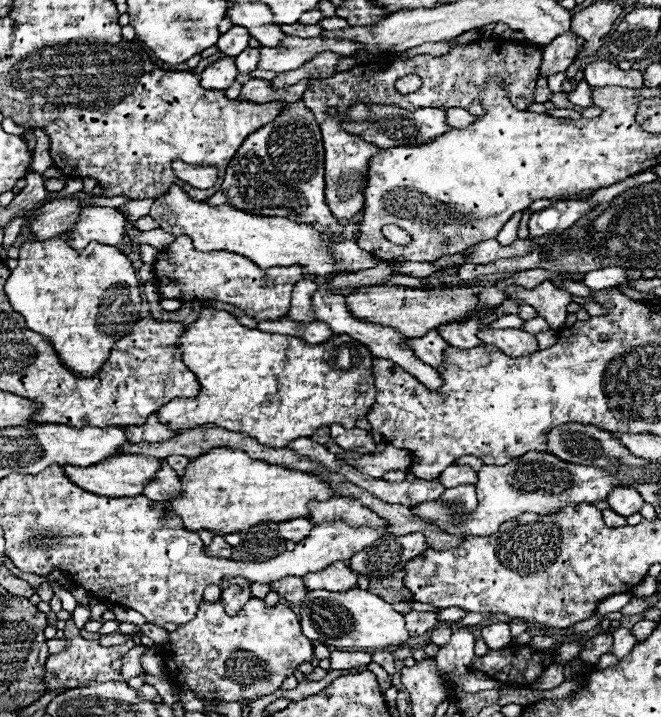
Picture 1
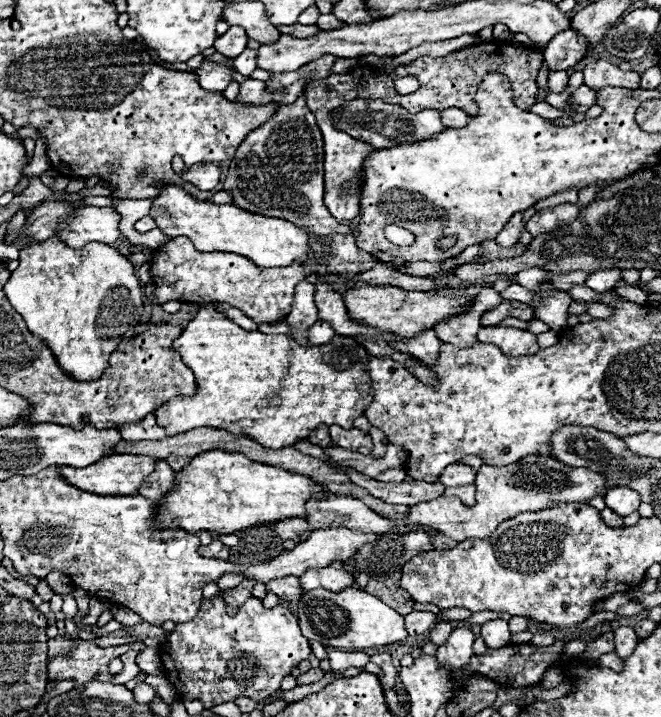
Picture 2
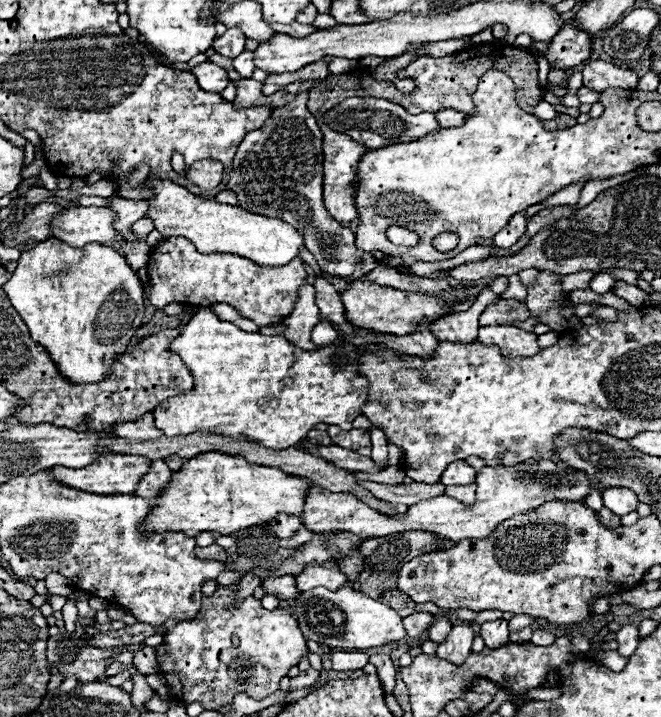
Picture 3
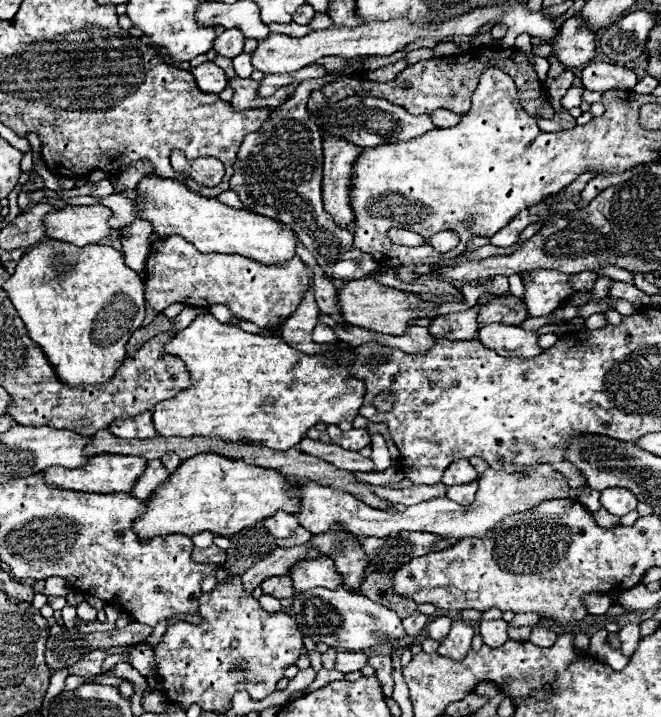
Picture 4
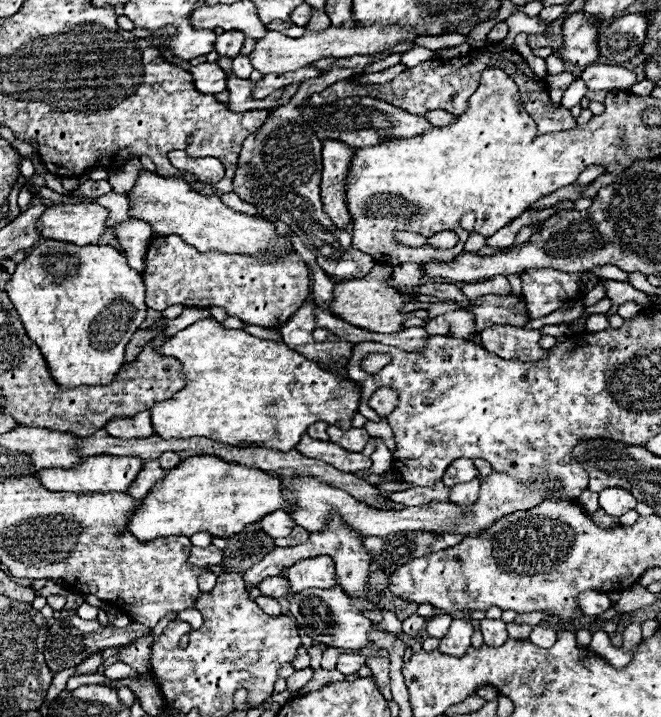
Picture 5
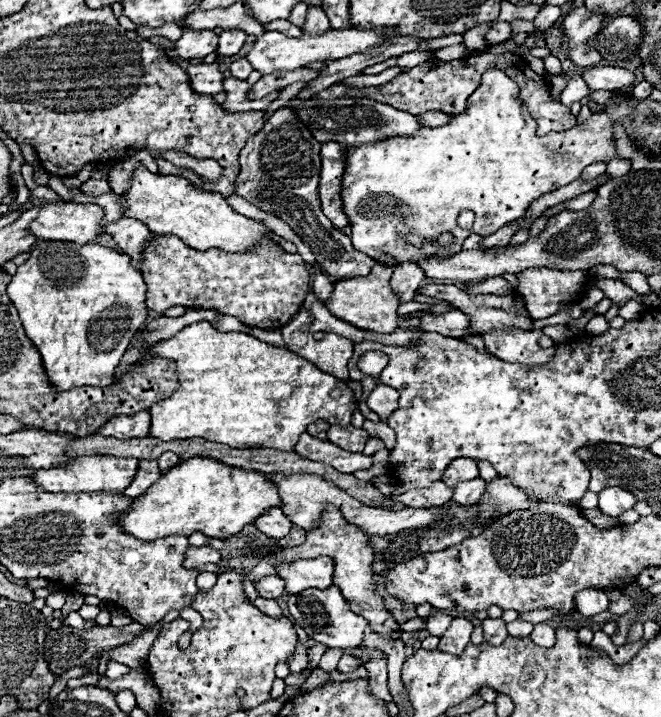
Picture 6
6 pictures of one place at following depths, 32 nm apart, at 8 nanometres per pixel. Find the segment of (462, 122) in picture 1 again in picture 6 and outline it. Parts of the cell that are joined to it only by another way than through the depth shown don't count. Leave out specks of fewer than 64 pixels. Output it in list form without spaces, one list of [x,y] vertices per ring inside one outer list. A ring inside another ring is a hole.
[[[432,110],[432,112],[426,112],[426,114],[420,114],[418,118],[420,118],[420,122],[424,122],[424,124],[430,126],[430,128],[444,126],[444,124],[448,124],[448,122],[452,120],[450,114],[446,114],[446,112],[438,112],[438,110]]]

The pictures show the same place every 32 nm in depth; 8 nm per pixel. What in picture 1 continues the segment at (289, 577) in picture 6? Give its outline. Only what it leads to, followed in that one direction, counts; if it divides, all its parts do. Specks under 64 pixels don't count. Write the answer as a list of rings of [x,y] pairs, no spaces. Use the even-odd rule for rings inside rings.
[[[334,562],[328,570],[316,574],[306,574],[304,584],[308,590],[330,590],[330,592],[348,592],[358,588],[358,574],[354,574],[344,562]]]

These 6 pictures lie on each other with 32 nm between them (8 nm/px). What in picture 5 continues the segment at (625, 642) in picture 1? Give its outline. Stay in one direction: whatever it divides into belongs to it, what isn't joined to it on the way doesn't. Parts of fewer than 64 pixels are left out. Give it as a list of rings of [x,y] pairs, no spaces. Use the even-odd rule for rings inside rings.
[[[628,624],[628,626],[624,628],[624,632],[622,632],[622,640],[624,640],[622,648],[624,648],[626,652],[630,652],[632,648],[636,648],[636,646],[642,642],[640,624]]]

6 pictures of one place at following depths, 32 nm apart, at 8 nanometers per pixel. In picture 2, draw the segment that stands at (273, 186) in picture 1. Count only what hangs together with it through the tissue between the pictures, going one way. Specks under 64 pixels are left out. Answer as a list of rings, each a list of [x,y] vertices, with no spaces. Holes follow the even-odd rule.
[[[300,96],[296,102],[280,106],[276,118],[272,122],[266,122],[260,126],[260,130],[254,130],[248,134],[248,138],[240,144],[236,150],[236,156],[228,168],[228,176],[224,180],[224,190],[234,198],[234,206],[248,210],[252,214],[262,214],[262,216],[274,216],[274,218],[288,218],[296,226],[308,226],[312,234],[318,238],[312,248],[318,254],[328,254],[332,260],[328,266],[332,268],[332,274],[360,274],[364,270],[370,270],[372,266],[378,264],[378,260],[360,250],[354,242],[354,236],[350,234],[348,226],[338,224],[338,220],[328,212],[324,206],[324,150],[322,150],[322,134],[320,128],[314,120],[314,114],[306,108],[304,96]]]

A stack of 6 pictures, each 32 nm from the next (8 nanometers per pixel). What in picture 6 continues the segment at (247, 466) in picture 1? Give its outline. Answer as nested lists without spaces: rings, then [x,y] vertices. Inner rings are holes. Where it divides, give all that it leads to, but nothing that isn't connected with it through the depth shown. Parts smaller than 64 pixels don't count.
[[[188,458],[164,474],[144,496],[122,514],[124,530],[140,540],[164,536],[190,536],[202,532],[210,538],[228,538],[270,508],[280,508],[282,498],[276,484],[262,472],[228,466],[214,458]]]

